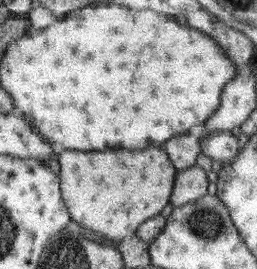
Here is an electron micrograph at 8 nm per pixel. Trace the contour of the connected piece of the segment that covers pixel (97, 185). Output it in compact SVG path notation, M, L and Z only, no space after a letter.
M153 144L151 148L145 150L115 148L107 149L107 152L79 152L79 150L63 149L57 157L60 164L62 196L65 204L68 205L73 224L82 224L106 240L116 243L137 236L139 227L147 220L161 215L163 209L171 204L179 170L165 146L161 148Z

